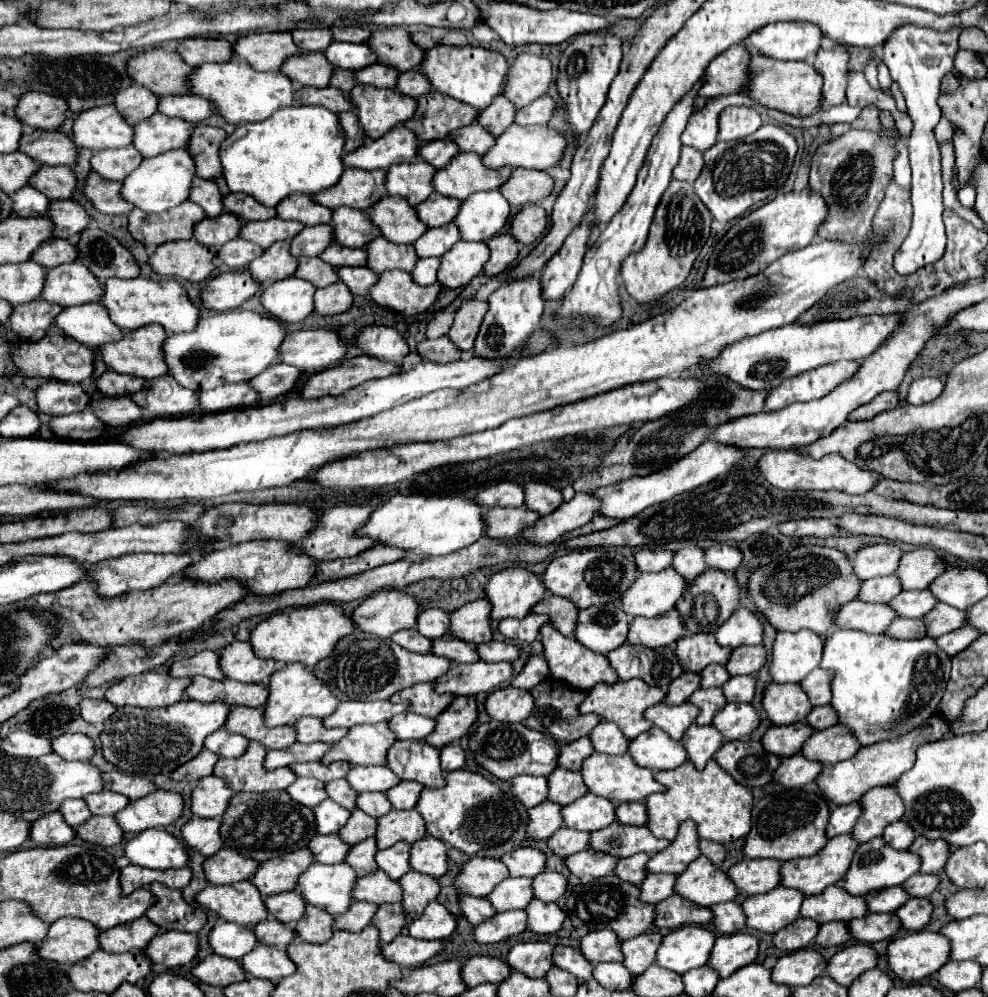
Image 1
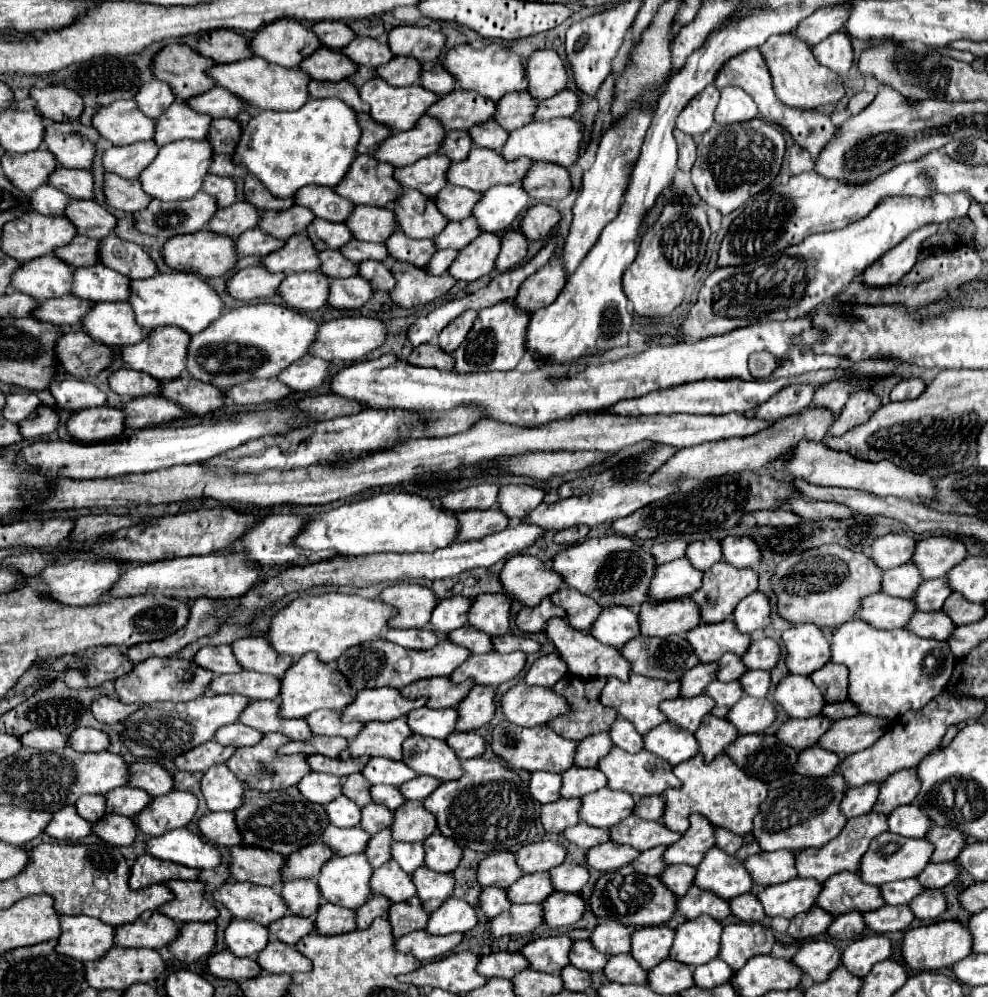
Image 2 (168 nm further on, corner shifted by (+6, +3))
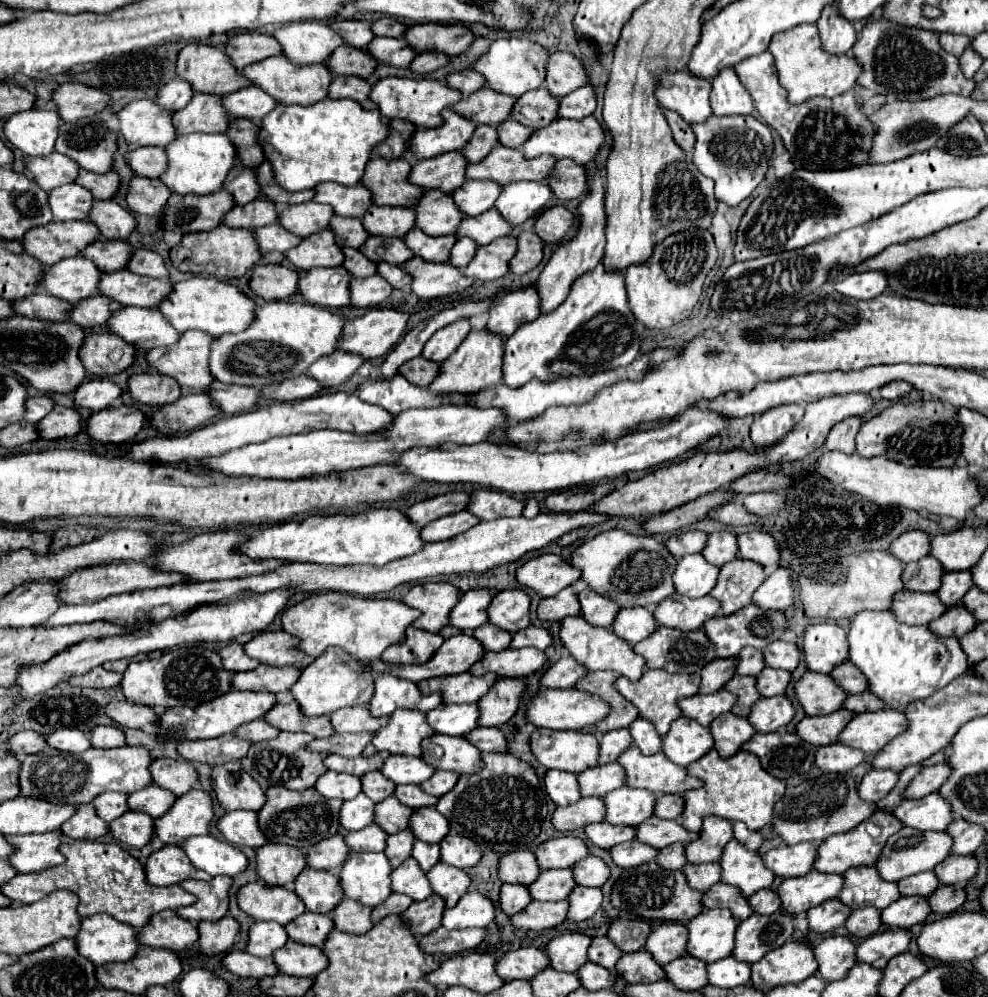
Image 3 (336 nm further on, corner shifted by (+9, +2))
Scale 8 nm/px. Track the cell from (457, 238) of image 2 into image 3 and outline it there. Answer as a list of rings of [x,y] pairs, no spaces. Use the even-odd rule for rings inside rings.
[[[491,208],[479,216],[465,218],[459,226],[457,238],[469,236],[477,244],[489,244],[495,238],[511,234],[511,230],[513,230],[513,224],[507,224],[507,220],[503,220],[503,216],[499,216],[499,210]]]

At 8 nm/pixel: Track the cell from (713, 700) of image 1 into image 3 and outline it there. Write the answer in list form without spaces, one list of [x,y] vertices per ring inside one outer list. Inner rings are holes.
[[[735,676],[731,682],[725,684],[725,690],[733,692],[737,696],[737,704],[731,710],[737,716],[749,716],[751,706],[761,698],[755,676]]]

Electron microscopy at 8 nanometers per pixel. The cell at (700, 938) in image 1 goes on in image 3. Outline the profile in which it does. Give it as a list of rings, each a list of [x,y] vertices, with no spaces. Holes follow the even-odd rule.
[[[727,908],[703,910],[693,918],[689,928],[687,954],[711,964],[727,958],[735,946],[735,930],[739,922],[727,912]]]

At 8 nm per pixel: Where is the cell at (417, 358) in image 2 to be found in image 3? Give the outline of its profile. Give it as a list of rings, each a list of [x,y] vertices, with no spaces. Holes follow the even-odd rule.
[[[417,356],[399,368],[399,374],[415,386],[429,386],[431,380],[437,376],[437,372],[439,364],[429,362],[423,356]]]

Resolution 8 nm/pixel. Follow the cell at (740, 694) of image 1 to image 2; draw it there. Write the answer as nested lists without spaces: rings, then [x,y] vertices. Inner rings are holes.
[[[746,671],[740,679],[742,691],[750,697],[766,697],[770,687],[770,671]]]

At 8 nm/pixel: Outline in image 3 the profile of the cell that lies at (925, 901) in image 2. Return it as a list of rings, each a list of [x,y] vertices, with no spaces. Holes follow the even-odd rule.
[[[943,884],[929,896],[929,902],[931,902],[933,912],[949,914],[949,912],[959,910],[965,898],[967,898],[965,884]]]

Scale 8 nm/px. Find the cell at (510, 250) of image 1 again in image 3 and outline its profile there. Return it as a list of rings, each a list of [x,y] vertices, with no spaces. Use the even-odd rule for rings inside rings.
[[[521,232],[517,242],[519,250],[511,260],[511,272],[521,276],[531,272],[543,260],[543,242],[535,232]]]

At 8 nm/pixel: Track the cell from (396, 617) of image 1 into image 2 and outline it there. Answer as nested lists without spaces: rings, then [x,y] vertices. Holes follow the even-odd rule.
[[[400,583],[400,585],[386,587],[380,593],[380,599],[384,603],[390,603],[398,611],[398,615],[390,619],[390,627],[396,627],[396,629],[426,627],[430,621],[432,609],[436,605],[434,593],[416,583]]]

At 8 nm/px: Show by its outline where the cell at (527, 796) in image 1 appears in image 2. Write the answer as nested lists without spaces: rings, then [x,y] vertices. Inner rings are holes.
[[[534,771],[530,773],[528,791],[538,803],[552,803],[560,799],[560,785],[562,785],[562,777],[558,773]]]

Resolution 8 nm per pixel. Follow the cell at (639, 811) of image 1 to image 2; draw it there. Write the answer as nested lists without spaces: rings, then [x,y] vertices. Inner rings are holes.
[[[650,795],[650,797],[640,797],[636,799],[634,805],[634,815],[648,819],[648,821],[658,821],[664,813],[664,799],[662,795]]]

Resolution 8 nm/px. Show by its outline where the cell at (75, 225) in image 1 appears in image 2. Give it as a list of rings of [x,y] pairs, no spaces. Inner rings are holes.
[[[72,199],[66,205],[64,217],[76,225],[78,233],[88,235],[92,239],[102,239],[110,235],[110,231],[116,225],[116,217],[110,215],[104,207],[96,205],[94,201],[82,201],[82,199]]]

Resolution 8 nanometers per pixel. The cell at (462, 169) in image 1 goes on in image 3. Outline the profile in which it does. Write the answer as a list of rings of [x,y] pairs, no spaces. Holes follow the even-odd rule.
[[[497,144],[483,162],[467,166],[467,178],[497,180],[499,184],[511,184],[515,180],[547,180],[555,162],[557,160],[553,156],[539,156],[529,160],[523,156],[523,152]],[[501,174],[513,174],[513,178],[501,178]]]

